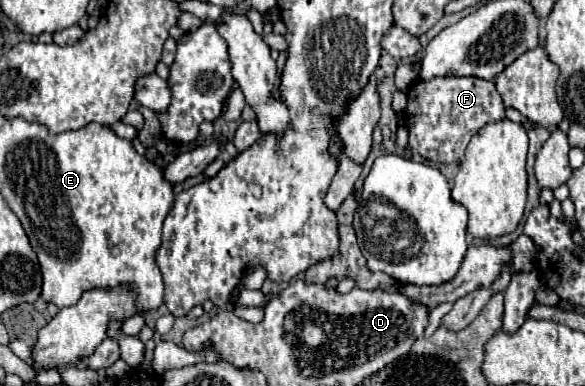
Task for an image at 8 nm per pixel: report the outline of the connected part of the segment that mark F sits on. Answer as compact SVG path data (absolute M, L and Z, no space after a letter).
M437 76L435 80L411 84L405 116L409 148L433 164L449 164L463 160L465 148L479 128L505 118L505 106L491 80L475 76Z

